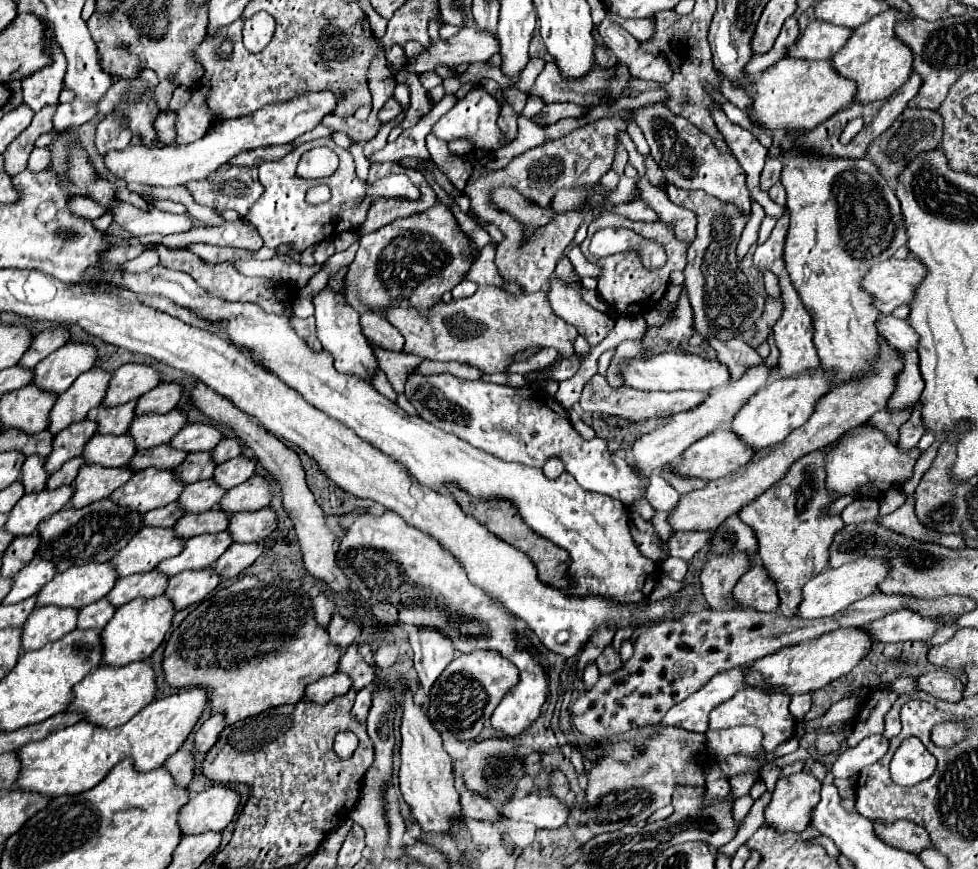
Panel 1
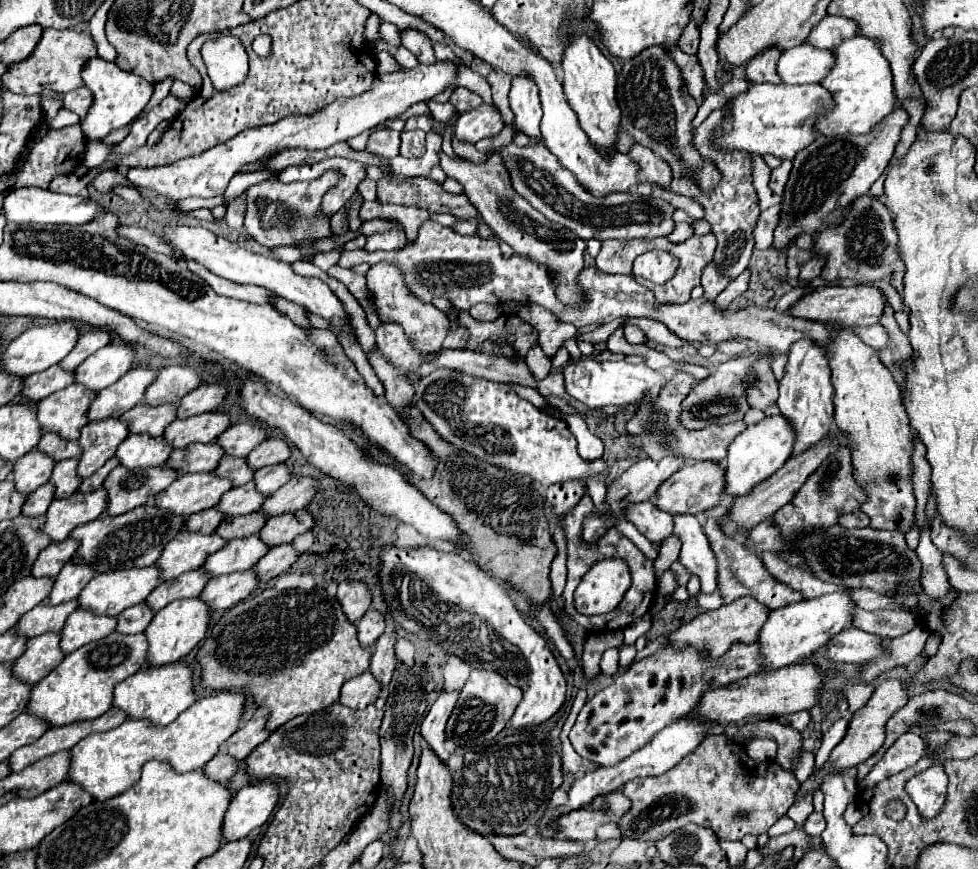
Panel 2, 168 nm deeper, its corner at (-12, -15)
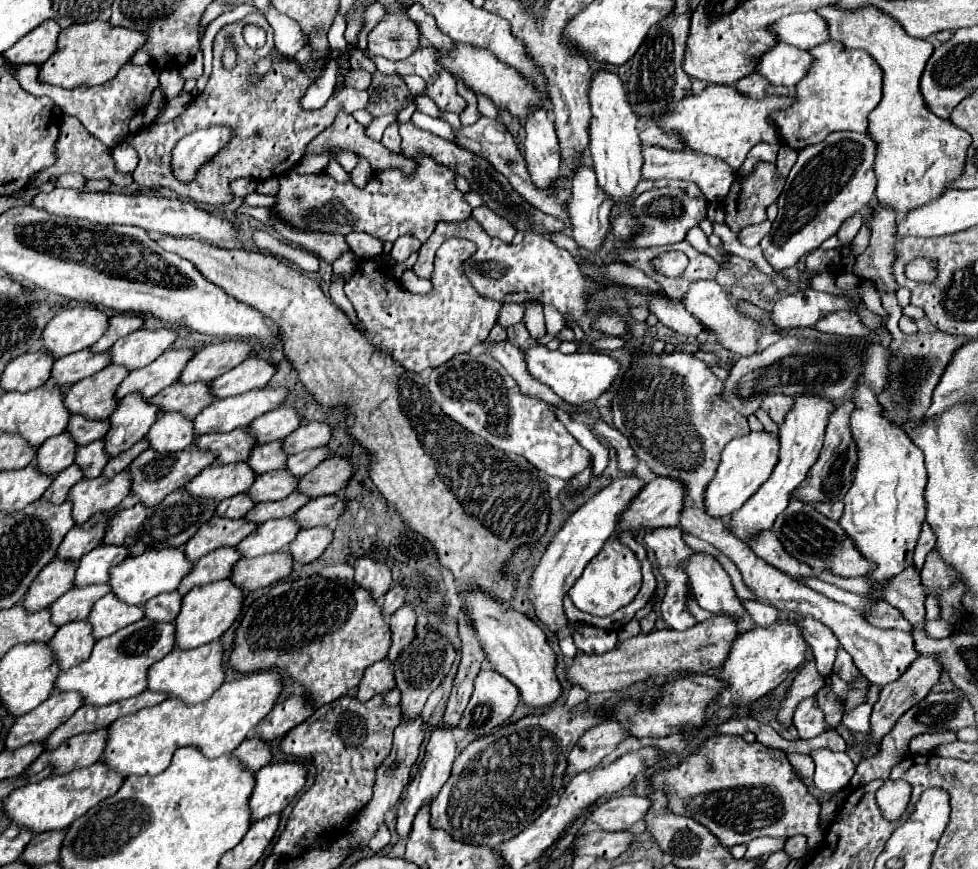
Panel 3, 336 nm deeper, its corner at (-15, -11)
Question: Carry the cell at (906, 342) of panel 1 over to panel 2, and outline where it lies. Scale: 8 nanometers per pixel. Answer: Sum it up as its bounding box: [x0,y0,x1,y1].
[851,324,887,348]

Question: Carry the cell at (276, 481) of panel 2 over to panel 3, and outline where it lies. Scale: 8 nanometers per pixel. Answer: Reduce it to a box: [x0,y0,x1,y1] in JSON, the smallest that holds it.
[286,448,328,476]

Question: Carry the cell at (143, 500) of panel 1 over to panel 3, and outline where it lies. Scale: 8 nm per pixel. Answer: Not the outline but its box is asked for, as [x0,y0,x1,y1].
[184,462,256,500]

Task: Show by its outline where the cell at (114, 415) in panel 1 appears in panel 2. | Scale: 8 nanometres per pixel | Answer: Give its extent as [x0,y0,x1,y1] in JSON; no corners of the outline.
[121,404,177,436]

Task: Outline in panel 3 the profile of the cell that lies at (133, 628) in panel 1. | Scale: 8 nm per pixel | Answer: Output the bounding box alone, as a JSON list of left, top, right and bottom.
[174,578,244,650]

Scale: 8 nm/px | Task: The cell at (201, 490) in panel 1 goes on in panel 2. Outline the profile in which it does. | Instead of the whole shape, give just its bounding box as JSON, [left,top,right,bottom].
[217,482,267,518]

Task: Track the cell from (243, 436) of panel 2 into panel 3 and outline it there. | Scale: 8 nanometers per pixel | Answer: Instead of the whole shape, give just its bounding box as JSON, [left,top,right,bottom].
[248,408,302,444]

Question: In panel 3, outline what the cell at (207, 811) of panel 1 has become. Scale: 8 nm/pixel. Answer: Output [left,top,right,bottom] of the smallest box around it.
[248,762,306,822]

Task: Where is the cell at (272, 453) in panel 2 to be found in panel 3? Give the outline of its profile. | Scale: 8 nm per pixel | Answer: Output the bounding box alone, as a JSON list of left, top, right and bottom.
[284,422,332,456]

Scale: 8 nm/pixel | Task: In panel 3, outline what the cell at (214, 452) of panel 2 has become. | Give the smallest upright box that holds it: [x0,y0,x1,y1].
[194,428,256,464]

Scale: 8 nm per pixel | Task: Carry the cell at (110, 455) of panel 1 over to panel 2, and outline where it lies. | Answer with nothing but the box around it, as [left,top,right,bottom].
[117,434,173,468]

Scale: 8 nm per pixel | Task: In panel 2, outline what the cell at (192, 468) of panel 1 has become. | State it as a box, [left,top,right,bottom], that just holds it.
[215,456,255,486]

